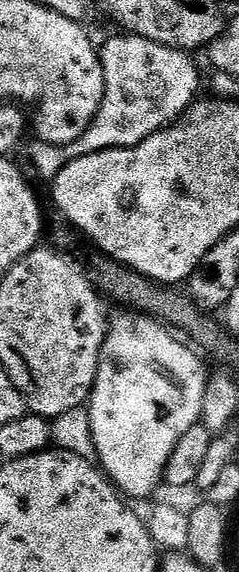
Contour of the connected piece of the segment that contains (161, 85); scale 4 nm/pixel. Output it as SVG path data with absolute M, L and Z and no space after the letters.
M131 33L120 35L101 46L99 57L105 77L105 95L88 131L68 145L50 145L43 141L33 145L30 155L44 178L55 180L71 162L84 155L138 145L148 136L181 120L197 100L200 73L189 52L168 48Z

